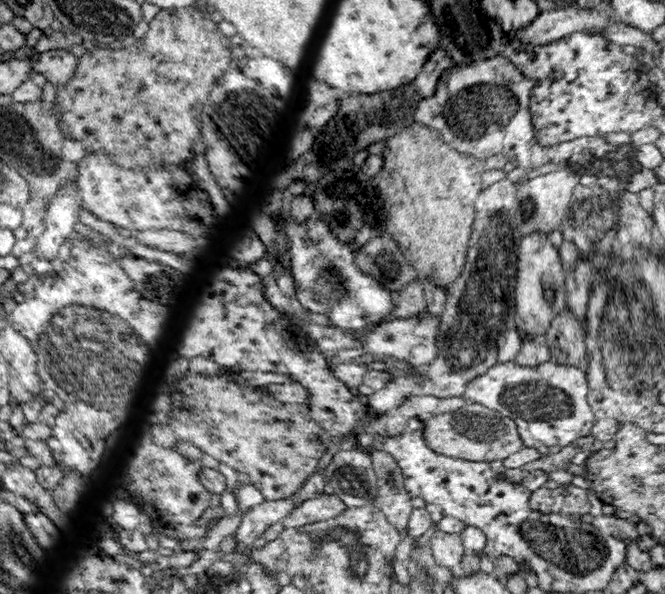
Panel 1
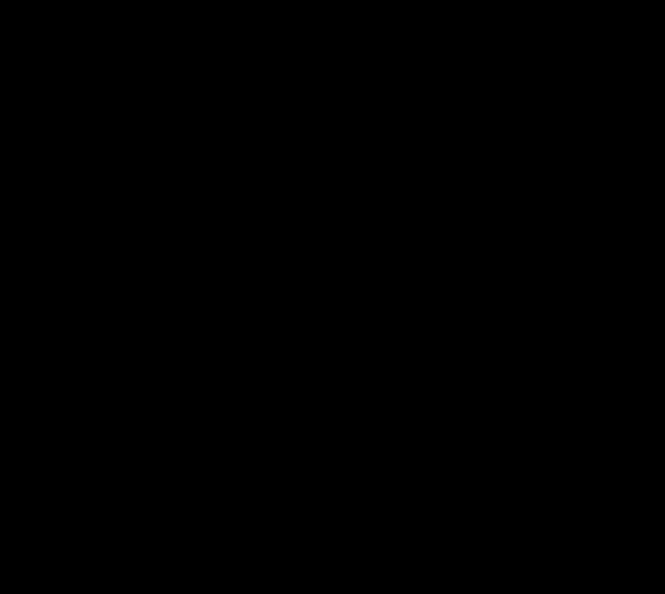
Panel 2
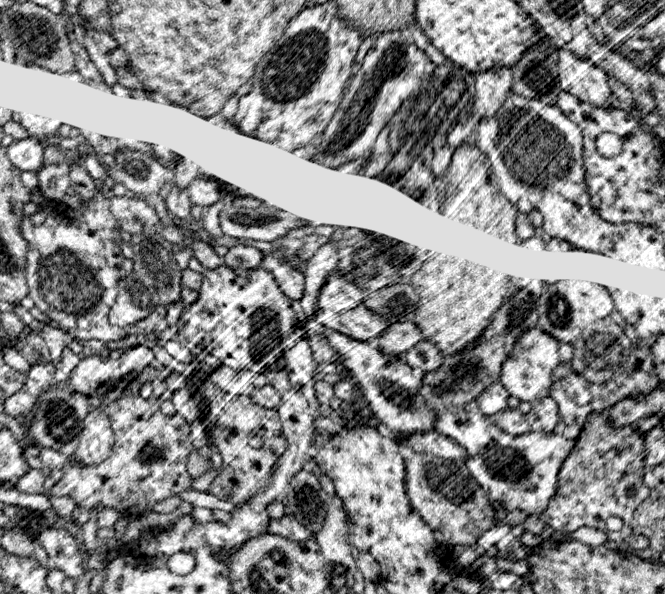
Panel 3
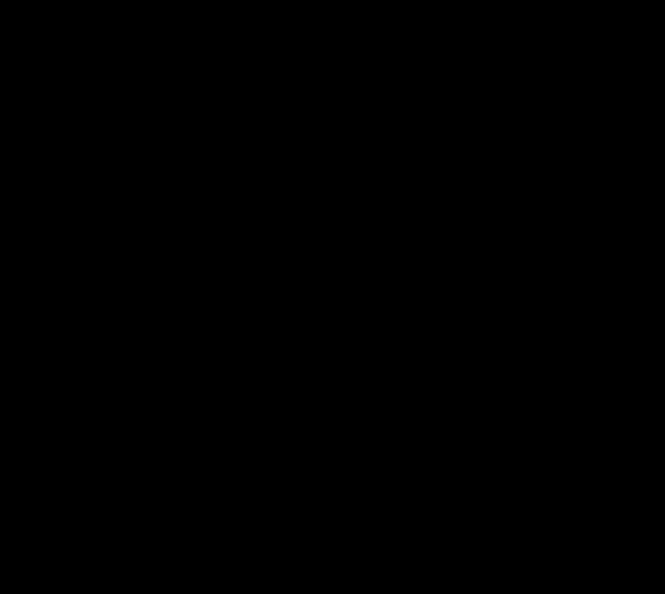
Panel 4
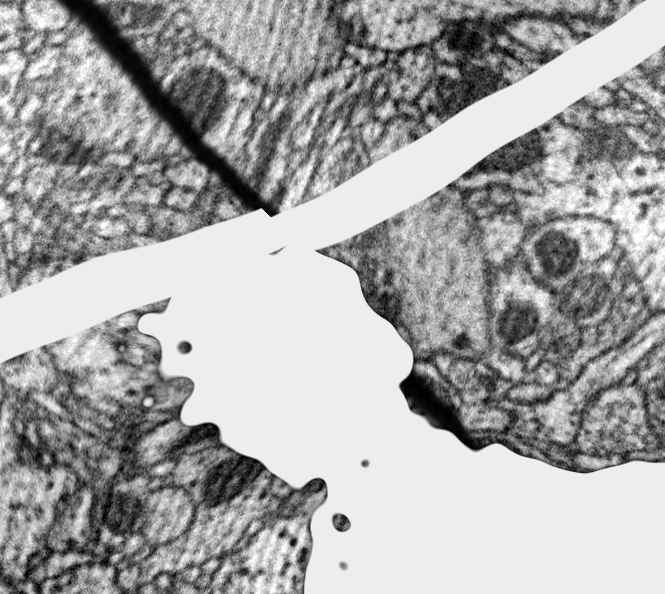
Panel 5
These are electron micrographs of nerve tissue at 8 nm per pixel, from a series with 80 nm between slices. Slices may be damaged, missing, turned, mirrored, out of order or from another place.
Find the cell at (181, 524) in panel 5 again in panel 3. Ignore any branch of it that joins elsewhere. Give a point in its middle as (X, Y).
(96, 443)

